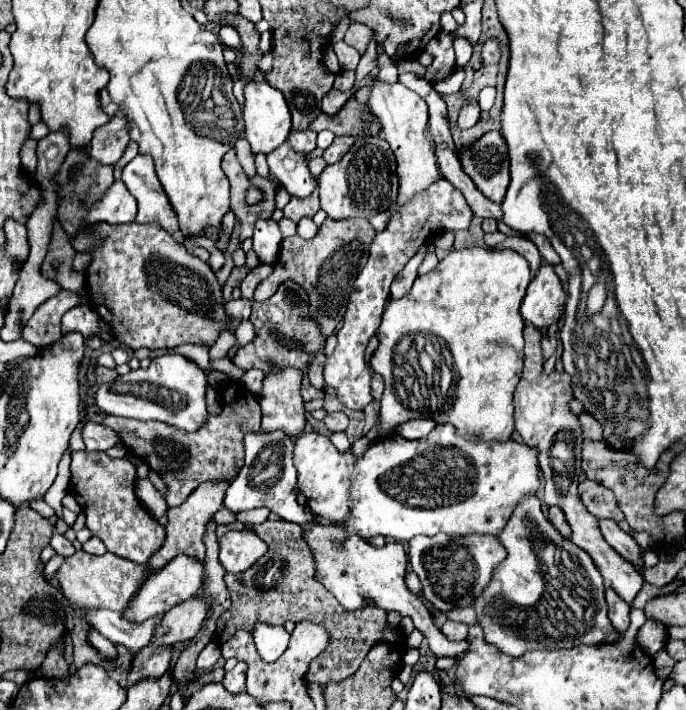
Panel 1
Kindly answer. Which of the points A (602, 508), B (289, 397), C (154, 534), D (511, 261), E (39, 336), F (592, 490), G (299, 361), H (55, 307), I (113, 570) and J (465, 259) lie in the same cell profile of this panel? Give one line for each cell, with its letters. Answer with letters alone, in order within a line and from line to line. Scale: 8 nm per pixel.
A F
B
C
D J
E H
G
I

